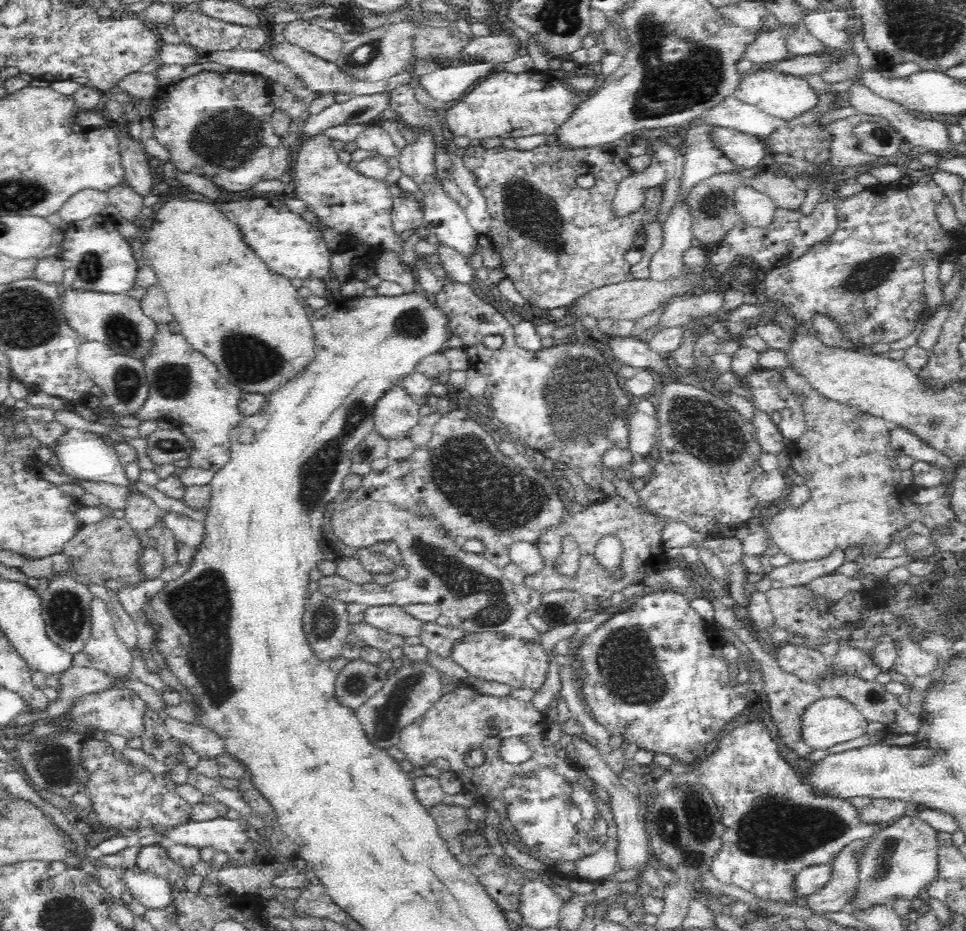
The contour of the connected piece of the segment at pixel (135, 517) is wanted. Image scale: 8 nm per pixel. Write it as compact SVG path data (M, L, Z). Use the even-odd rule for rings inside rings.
M129 494L124 519L137 534L147 534L159 525L160 511L154 501L145 494Z

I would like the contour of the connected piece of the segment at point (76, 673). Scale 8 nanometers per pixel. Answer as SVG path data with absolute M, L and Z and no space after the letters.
M72 666L60 674L60 683L62 683L62 688L58 690L57 701L50 703L40 714L20 714L16 715L12 720L12 725L14 728L22 726L24 723L26 725L33 725L34 722L45 722L50 720L50 718L55 719L62 716L62 714L67 714L70 710L70 706L75 703L81 696L89 695L92 693L104 692L104 690L110 690L115 688L128 688L126 684L132 682L132 677L122 677L122 675L116 675L116 673L110 673L102 669L96 669L94 667L76 667Z

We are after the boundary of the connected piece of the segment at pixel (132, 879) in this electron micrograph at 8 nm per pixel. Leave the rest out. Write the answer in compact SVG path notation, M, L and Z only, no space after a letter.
M138 866L124 869L120 873L122 882L129 888L134 902L151 909L165 907L172 902L173 895L166 879L151 872L144 872Z

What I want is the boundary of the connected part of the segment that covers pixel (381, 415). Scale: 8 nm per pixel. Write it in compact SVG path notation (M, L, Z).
M392 386L378 400L373 414L374 430L388 442L406 440L408 430L418 424L420 403L405 393L403 387Z

